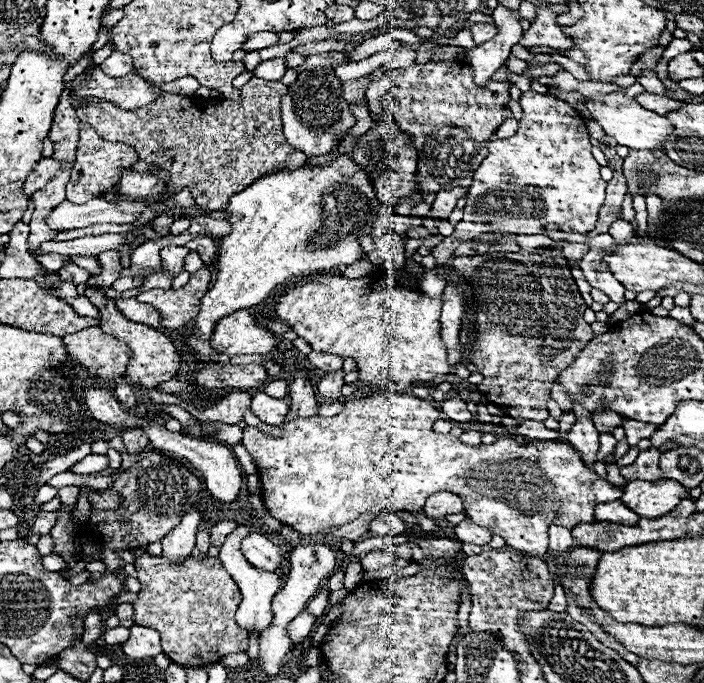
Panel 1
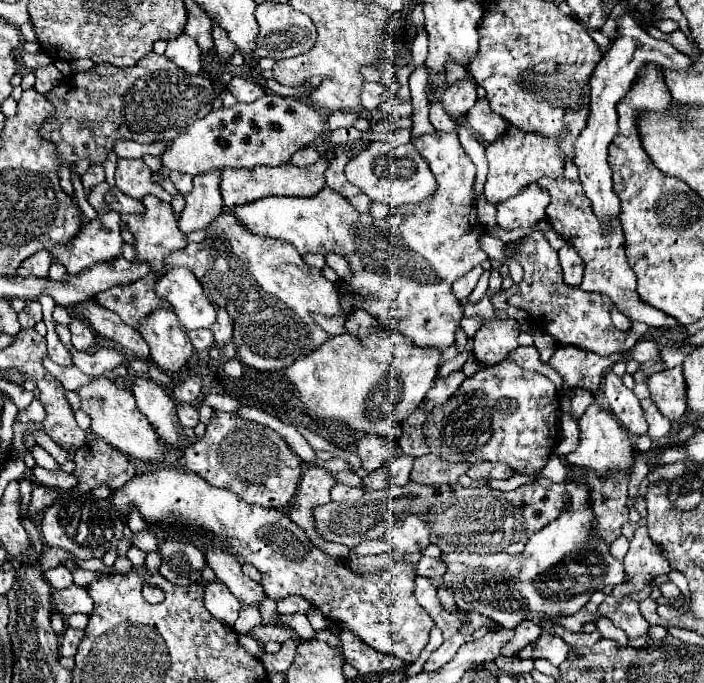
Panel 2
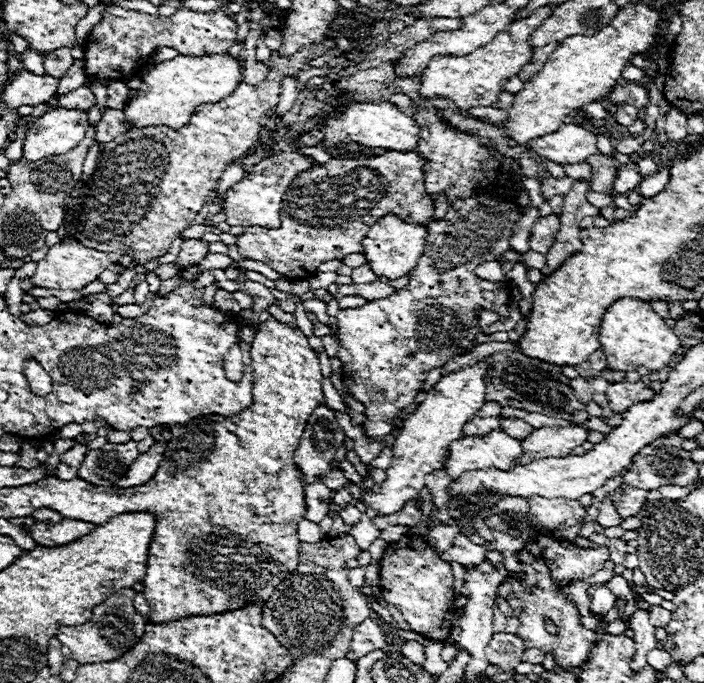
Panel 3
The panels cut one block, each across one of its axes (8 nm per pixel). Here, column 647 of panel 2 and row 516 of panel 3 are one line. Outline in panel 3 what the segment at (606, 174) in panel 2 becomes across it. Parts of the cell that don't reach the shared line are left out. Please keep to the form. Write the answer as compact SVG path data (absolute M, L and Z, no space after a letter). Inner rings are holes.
M38 508L38 512L32 512L32 518L36 518L38 522L46 522L46 524L58 524L62 520L62 516L50 508Z

